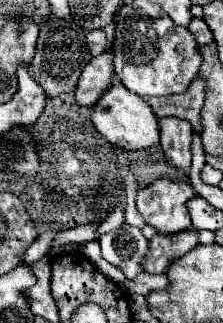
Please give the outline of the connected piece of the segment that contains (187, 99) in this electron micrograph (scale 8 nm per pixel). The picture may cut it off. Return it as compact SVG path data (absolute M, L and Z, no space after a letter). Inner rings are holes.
M199 77L191 83L187 93L171 95L171 97L151 97L151 99L147 99L147 103L151 105L151 109L157 117L171 115L171 117L187 119L191 123L193 131L199 133L201 131L199 111L205 101L205 87L207 87L207 83L203 81L203 77Z

